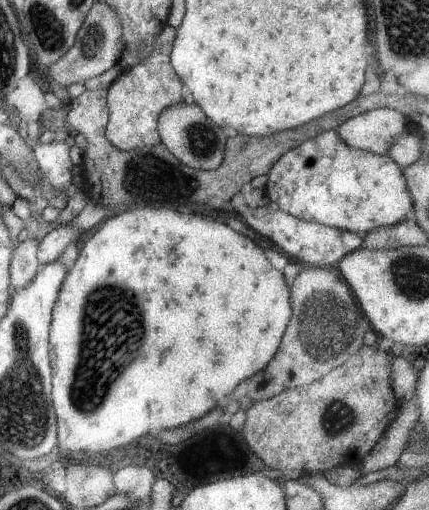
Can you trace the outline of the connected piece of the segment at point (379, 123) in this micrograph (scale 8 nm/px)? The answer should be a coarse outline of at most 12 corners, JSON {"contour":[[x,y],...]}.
{"contour":[[378,108],[336,131],[350,149],[385,155],[408,117]]}

